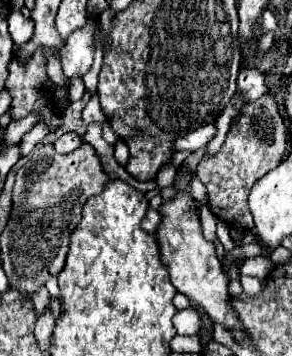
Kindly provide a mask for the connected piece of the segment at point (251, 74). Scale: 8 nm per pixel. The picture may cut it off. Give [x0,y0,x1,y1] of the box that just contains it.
[233,68,267,116]

